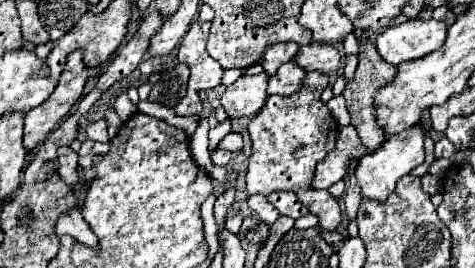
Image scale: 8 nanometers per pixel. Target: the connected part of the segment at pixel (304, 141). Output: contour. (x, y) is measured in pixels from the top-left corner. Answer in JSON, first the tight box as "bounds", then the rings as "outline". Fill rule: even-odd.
{"bounds":[246,72,342,232],"outline":[[[308,72],[308,76],[304,76],[302,80],[302,88],[290,96],[270,96],[264,104],[264,108],[250,120],[248,124],[248,132],[252,138],[252,156],[248,160],[248,174],[246,174],[246,190],[248,194],[264,194],[270,196],[272,192],[278,190],[290,190],[294,194],[298,194],[300,202],[320,218],[320,228],[324,228],[326,232],[336,230],[336,226],[342,220],[342,212],[338,202],[332,198],[332,194],[326,192],[310,192],[310,176],[314,176],[314,168],[318,164],[318,160],[326,158],[328,152],[334,150],[336,146],[336,138],[338,138],[338,122],[334,120],[334,116],[330,114],[330,110],[326,108],[326,104],[320,100],[322,90],[328,86],[328,76],[322,72]]]}

